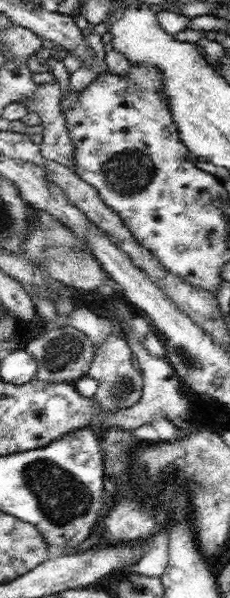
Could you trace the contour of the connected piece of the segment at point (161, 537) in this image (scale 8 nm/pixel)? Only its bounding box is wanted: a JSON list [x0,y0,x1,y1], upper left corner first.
[135,526,168,576]

